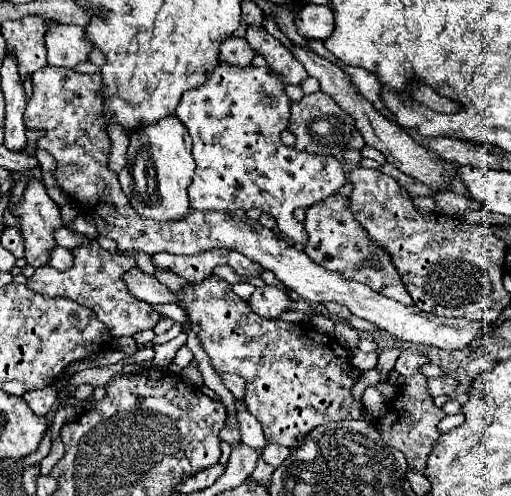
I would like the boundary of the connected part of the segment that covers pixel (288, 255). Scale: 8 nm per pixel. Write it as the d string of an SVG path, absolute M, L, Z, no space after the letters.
M43 67L33 73L33 97L25 109L25 125L35 131L37 145L49 151L55 161L55 177L61 189L85 209L101 235L117 241L119 251L143 251L147 255L155 253L173 253L173 255L197 255L205 249L223 247L239 251L265 269L273 271L277 279L299 293L309 303L327 303L335 301L345 305L353 315L371 321L383 331L389 331L401 341L415 345L431 345L439 349L457 351L467 347L471 341L487 335L483 321L469 321L463 317L437 317L425 313L415 305L405 307L381 293L375 293L367 285L361 285L353 279L345 279L341 273L333 273L317 263L313 263L303 251L297 251L287 241L279 239L271 229L263 227L259 221L253 221L245 211L203 211L191 210L183 221L159 223L149 221L135 213L127 197L121 193L117 173L109 171L107 155L111 149L111 139L105 133L105 121L101 121L101 75L81 75L71 69L61 67Z

